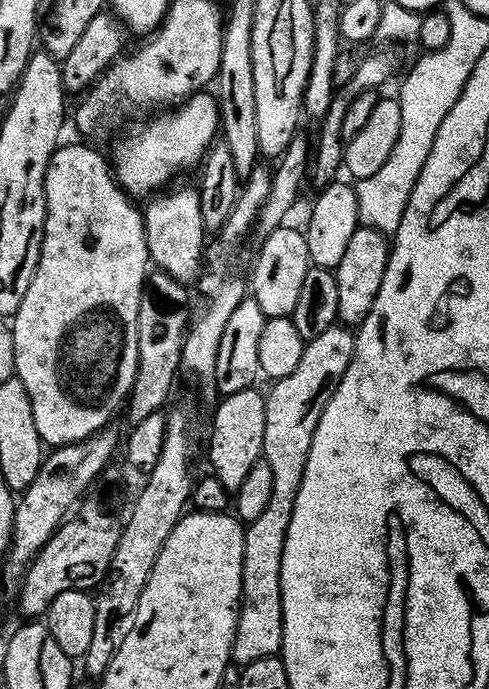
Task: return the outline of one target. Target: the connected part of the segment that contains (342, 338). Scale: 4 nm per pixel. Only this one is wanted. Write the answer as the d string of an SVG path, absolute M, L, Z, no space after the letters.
M339 322L334 323L330 326L330 330L325 330L323 334L318 334L318 338L305 343L302 358L298 358L298 366L294 366L291 374L286 374L286 378L275 381L271 385L272 389L267 389L264 397L266 438L262 458L274 474L274 491L270 494L270 502L266 510L262 510L260 517L247 521L244 530L240 613L232 643L231 663L243 666L250 662L258 662L258 658L280 656L282 646L282 550L286 546L286 530L290 530L290 518L294 514L298 486L302 486L302 474L306 474L306 458L310 454L310 442L314 442L314 430L318 430L322 410L326 410L338 382L342 382L342 374L346 374L346 366L350 366L355 349L356 338L353 329Z

